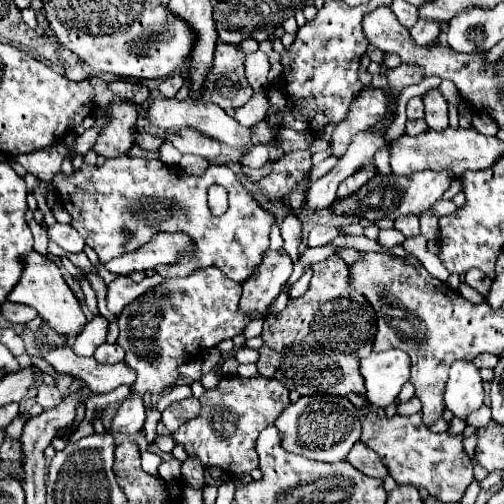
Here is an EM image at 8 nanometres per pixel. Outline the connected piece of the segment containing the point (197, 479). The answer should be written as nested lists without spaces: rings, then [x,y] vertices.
[[[188,459],[186,463],[182,463],[182,477],[184,477],[186,485],[190,485],[192,489],[200,489],[206,485],[204,475],[202,475],[202,467],[194,459]]]

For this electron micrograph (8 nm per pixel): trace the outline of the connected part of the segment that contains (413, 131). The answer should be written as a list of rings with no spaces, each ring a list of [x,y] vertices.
[[[408,120],[406,123],[406,134],[417,136],[428,130],[428,125],[425,120]]]

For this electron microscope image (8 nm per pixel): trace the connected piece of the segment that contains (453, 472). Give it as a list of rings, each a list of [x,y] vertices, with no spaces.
[[[372,403],[358,409],[358,421],[362,425],[360,441],[374,449],[382,463],[386,465],[388,473],[394,477],[398,485],[416,485],[428,489],[428,493],[444,503],[458,503],[472,483],[472,463],[468,453],[462,447],[464,435],[450,435],[450,433],[434,433],[423,424],[422,412],[416,415],[394,415],[389,419],[382,407]]]

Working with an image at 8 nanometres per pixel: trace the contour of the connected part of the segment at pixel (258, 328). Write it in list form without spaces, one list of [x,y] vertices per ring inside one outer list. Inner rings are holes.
[[[264,317],[252,319],[252,321],[242,329],[242,335],[244,335],[244,337],[260,337],[260,333],[262,333],[262,323],[264,323]]]

